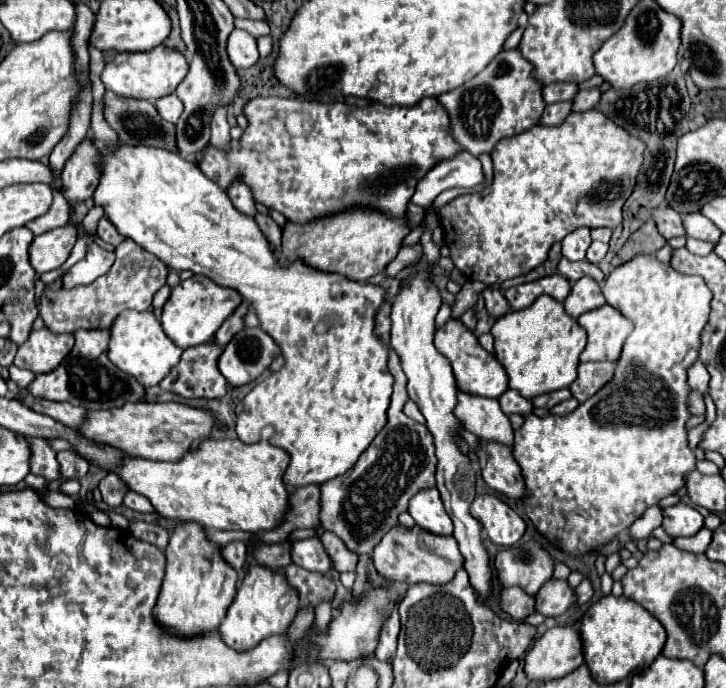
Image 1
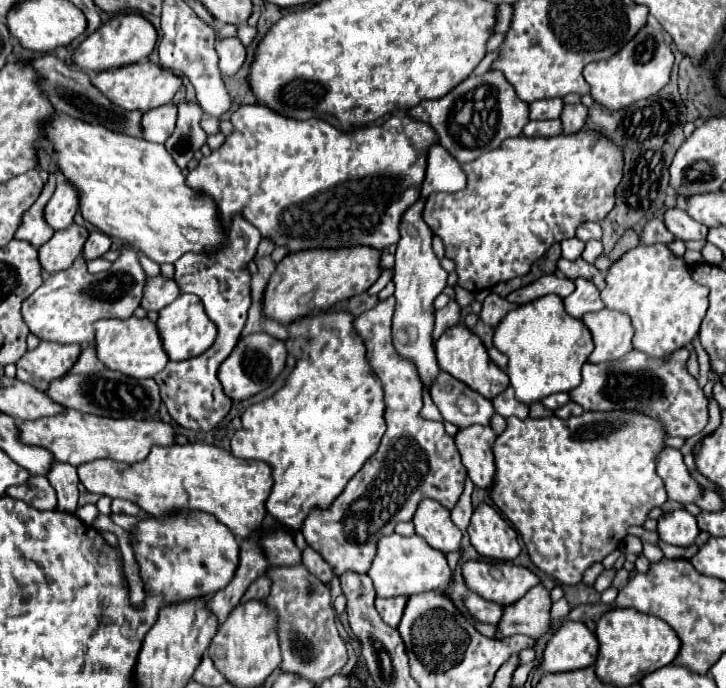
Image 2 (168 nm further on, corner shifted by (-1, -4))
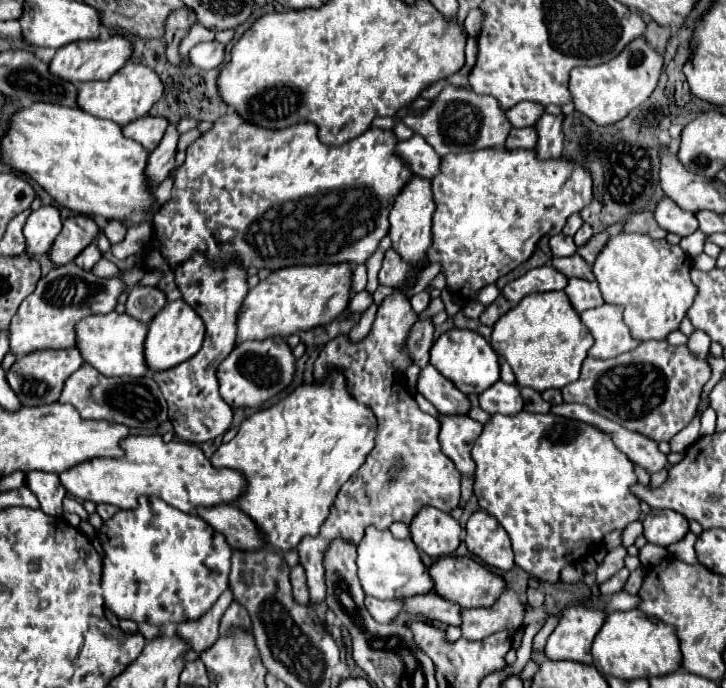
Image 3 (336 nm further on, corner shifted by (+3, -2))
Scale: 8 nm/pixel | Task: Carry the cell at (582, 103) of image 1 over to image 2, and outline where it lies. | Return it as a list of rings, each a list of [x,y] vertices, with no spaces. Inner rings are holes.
[[[574,104],[574,106],[564,106],[562,110],[562,134],[576,134],[582,130],[584,122],[586,122],[586,116],[588,116],[588,108],[582,106],[582,104]]]

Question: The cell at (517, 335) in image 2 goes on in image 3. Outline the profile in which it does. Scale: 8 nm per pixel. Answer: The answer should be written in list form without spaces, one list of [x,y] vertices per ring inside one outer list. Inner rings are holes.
[[[546,292],[528,294],[520,304],[500,316],[492,326],[490,344],[494,352],[512,366],[520,388],[528,386],[536,392],[544,392],[578,380],[582,360],[592,348],[594,338],[582,324],[580,316],[570,308],[566,292]]]

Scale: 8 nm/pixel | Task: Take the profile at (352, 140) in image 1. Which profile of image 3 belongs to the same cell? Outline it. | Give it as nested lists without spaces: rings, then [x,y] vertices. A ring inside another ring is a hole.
[[[230,110],[228,114],[224,114],[222,118],[218,118],[214,122],[212,130],[204,132],[196,142],[192,142],[188,146],[186,160],[176,172],[172,198],[154,214],[154,236],[152,236],[152,242],[144,254],[144,266],[146,268],[158,268],[164,272],[164,278],[158,284],[158,288],[164,290],[168,300],[172,302],[172,300],[180,298],[180,290],[174,284],[174,268],[180,262],[188,260],[194,254],[194,250],[200,250],[200,252],[204,250],[214,264],[228,262],[232,256],[238,256],[246,268],[256,266],[258,270],[260,268],[280,270],[284,266],[296,266],[296,264],[338,264],[344,260],[350,264],[362,264],[374,254],[380,240],[388,234],[388,230],[390,230],[388,214],[390,214],[390,208],[394,204],[394,198],[400,194],[404,184],[408,184],[414,176],[414,172],[410,172],[410,166],[396,154],[396,144],[398,144],[398,138],[392,130],[368,128],[362,136],[358,136],[342,146],[326,146],[318,138],[318,126],[312,122],[294,124],[294,126],[288,126],[282,130],[270,130],[270,128],[260,128],[258,124],[250,124],[242,116],[238,116],[234,110]]]

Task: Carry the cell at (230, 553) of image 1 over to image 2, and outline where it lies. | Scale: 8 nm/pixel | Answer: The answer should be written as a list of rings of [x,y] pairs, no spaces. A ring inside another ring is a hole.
[[[192,514],[192,518],[146,518],[132,530],[132,546],[144,592],[162,596],[166,606],[222,590],[238,566],[238,540],[208,514]]]

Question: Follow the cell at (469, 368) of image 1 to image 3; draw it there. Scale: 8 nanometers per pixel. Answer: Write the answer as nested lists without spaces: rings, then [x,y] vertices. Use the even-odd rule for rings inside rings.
[[[452,328],[444,332],[430,350],[430,364],[438,368],[442,376],[452,380],[466,394],[482,394],[500,380],[500,364],[492,346],[474,330]]]

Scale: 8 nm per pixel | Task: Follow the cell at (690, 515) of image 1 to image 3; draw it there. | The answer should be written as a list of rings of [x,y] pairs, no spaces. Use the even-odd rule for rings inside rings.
[[[652,510],[644,518],[644,536],[658,546],[670,546],[680,542],[688,534],[688,520],[672,510]]]

